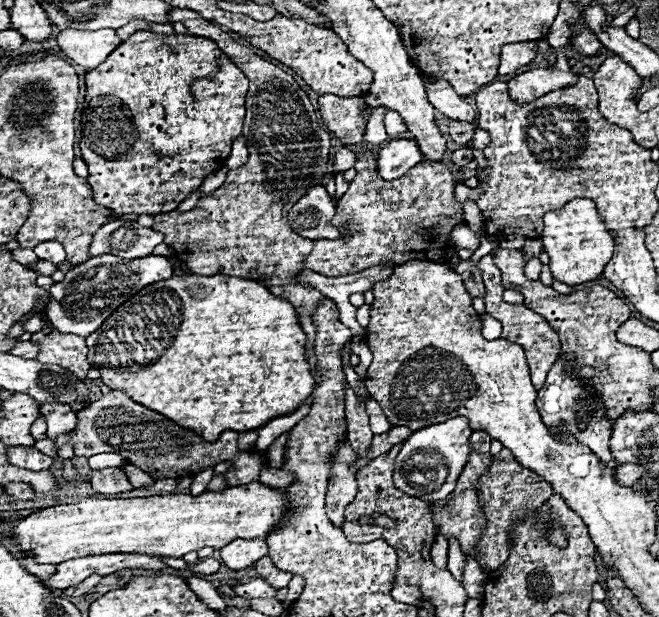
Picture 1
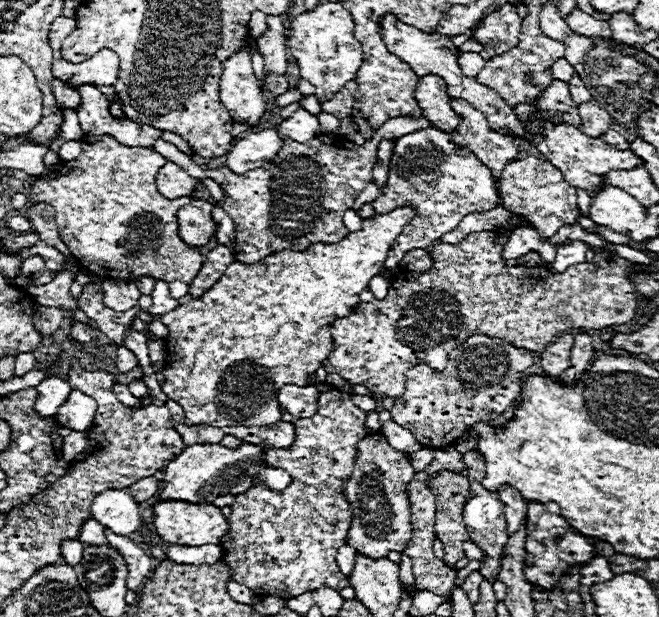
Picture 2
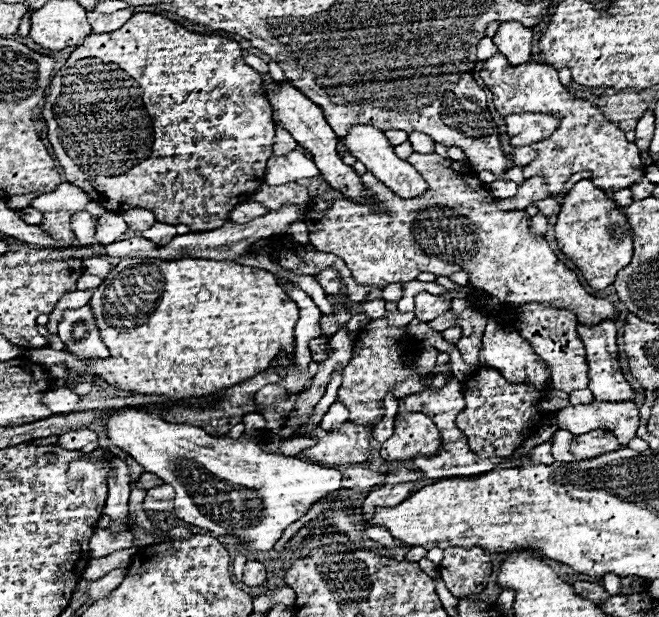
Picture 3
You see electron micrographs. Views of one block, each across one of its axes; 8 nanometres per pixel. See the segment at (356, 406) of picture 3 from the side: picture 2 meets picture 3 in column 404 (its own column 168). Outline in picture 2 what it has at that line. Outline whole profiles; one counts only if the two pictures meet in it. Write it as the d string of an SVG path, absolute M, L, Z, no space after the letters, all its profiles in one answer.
M398 208L390 214L384 216L372 216L372 218L364 218L362 220L362 230L360 232L350 232L344 240L340 240L338 244L312 244L308 250L302 252L294 252L294 250L282 250L276 254L270 254L266 258L262 258L256 264L242 264L242 262L234 262L226 268L224 276L214 284L214 288L210 288L200 300L192 300L184 306L174 308L168 314L162 314L158 320L164 322L168 326L168 336L166 336L166 366L164 366L164 392L168 398L176 400L186 414L186 424L212 424L214 428L224 428L224 426L268 426L274 424L282 418L282 412L278 410L276 404L276 396L280 392L280 388L284 384L296 384L296 386L306 386L308 384L308 376L314 374L322 362L328 358L328 354L334 348L332 336L330 336L330 326L332 326L332 318L344 318L348 316L354 306L358 304L358 294L368 286L370 278L376 276L380 272L380 268L384 266L386 254L390 244L394 242L396 236L400 236L404 224L408 224L408 220L412 220L414 212L410 208Z

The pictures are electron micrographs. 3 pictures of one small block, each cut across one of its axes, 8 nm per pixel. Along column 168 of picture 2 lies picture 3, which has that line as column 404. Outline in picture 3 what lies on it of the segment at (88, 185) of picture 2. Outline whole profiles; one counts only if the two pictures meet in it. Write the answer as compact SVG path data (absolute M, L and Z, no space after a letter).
M416 152L410 160L430 184L424 196L404 200L366 172L364 186L380 200L380 212L342 198L336 200L322 218L306 220L310 244L322 252L340 256L356 284L382 288L392 282L410 282L422 272L450 276L466 268L474 288L484 288L506 304L550 302L558 308L570 306L570 310L580 312L580 324L586 326L616 320L612 300L590 296L578 276L556 258L546 240L530 234L530 218L524 210L502 212L492 204L494 200L488 186L472 172L468 162Z

